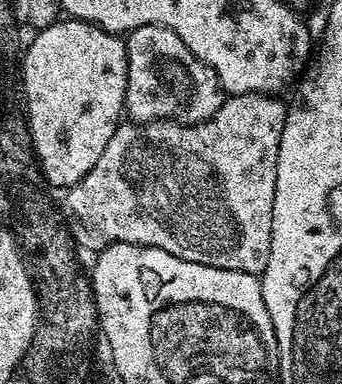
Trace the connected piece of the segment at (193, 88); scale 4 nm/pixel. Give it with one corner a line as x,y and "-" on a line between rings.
144,25
125,36
128,57
125,114
135,123
151,123
157,119
172,119
175,123
203,123
223,105
224,92
218,74
200,61
172,33
160,25

